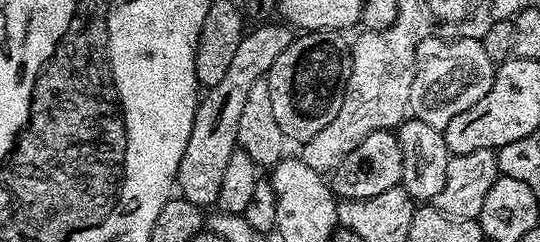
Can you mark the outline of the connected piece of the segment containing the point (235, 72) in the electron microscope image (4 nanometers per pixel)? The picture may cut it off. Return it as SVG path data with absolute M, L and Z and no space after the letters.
M272 20L247 31L221 83L207 89L196 107L194 128L186 144L177 174L177 187L188 202L201 208L213 207L222 188L227 161L238 148L238 122L247 101L248 90L256 80L265 77L274 62L296 37L293 27Z

